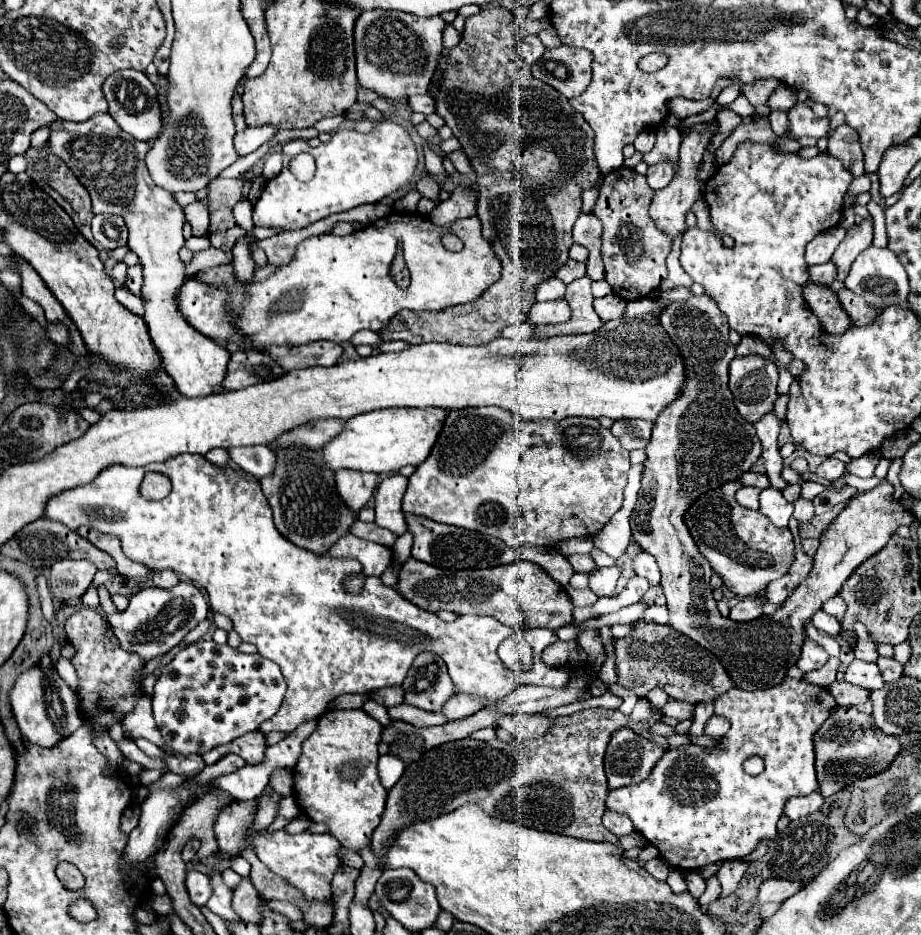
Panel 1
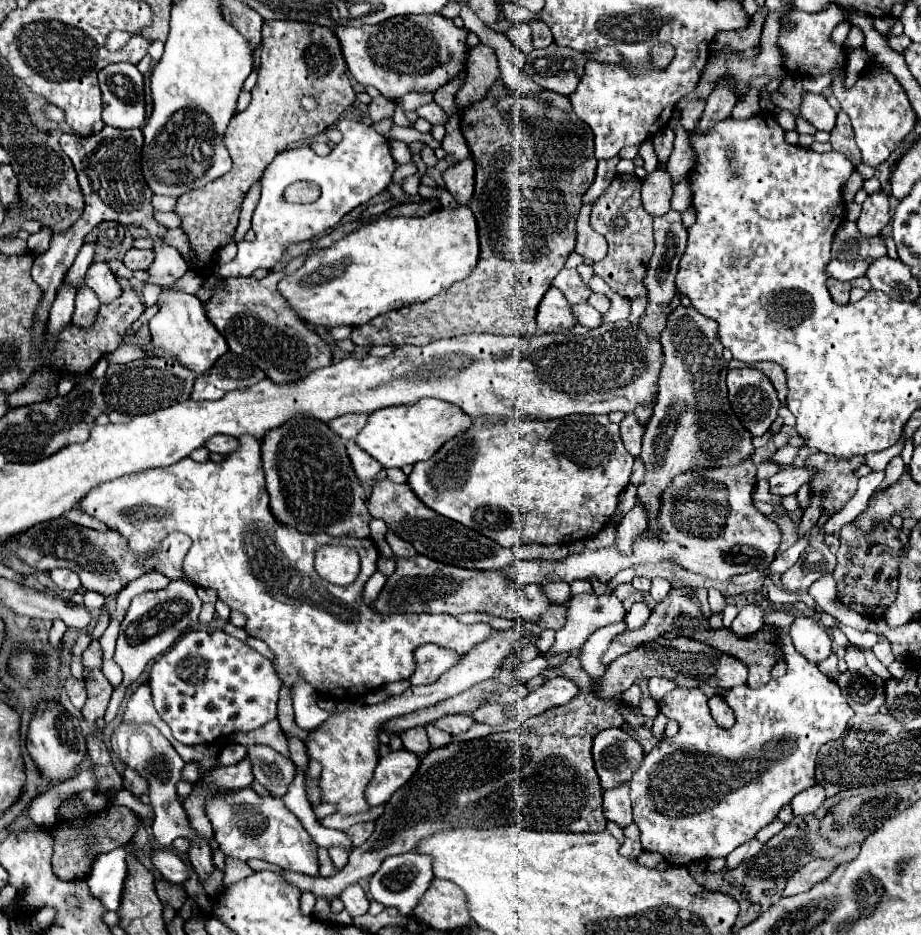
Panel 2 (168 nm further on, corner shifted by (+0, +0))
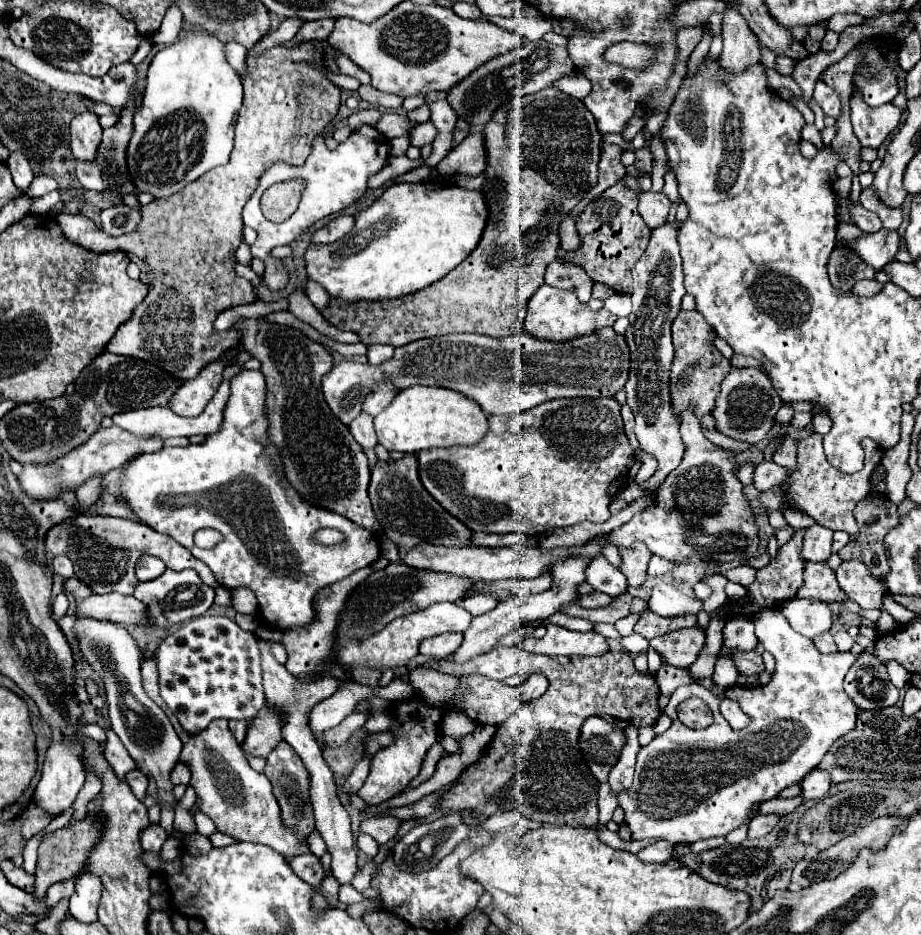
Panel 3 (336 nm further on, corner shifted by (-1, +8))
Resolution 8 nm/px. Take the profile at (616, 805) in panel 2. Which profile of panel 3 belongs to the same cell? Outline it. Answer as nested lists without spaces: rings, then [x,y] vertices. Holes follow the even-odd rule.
[[[630,724],[630,726],[624,728],[624,734],[626,734],[628,742],[626,742],[626,746],[622,748],[620,760],[618,760],[618,764],[610,770],[610,778],[608,778],[612,796],[616,796],[616,798],[618,798],[620,792],[628,790],[628,786],[632,784],[634,762],[636,762],[638,750],[640,750],[640,744],[638,744],[638,728],[636,728],[634,724]]]

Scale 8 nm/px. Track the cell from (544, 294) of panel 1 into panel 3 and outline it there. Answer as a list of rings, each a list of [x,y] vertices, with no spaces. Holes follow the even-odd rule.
[[[542,284],[536,294],[528,300],[526,310],[524,310],[524,332],[536,336],[536,338],[544,338],[544,340],[570,340],[582,334],[592,334],[598,328],[604,326],[612,326],[616,322],[616,316],[610,314],[606,308],[592,312],[588,304],[582,304],[572,292],[568,290],[560,290],[560,288],[552,288],[548,284]]]

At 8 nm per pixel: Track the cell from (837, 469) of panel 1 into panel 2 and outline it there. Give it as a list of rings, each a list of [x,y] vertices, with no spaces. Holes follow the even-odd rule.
[[[785,468],[769,478],[769,490],[771,494],[777,494],[777,496],[789,496],[789,494],[795,494],[799,486],[807,484],[809,480],[811,480],[811,470]]]

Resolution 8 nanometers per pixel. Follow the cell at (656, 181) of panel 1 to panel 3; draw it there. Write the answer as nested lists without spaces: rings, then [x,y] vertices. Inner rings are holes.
[[[642,192],[638,198],[640,198],[638,212],[650,228],[656,228],[666,222],[672,204],[668,202],[668,196],[664,192]]]

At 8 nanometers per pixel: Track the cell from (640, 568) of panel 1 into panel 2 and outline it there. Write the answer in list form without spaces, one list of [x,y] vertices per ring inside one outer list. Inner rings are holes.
[[[657,578],[653,580],[653,586],[651,586],[651,596],[655,602],[661,602],[669,592],[669,582],[663,580],[663,578]]]

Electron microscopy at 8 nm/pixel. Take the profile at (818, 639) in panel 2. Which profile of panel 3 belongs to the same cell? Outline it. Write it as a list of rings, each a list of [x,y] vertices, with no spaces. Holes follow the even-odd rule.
[[[794,598],[780,606],[784,618],[788,618],[792,630],[804,634],[806,638],[816,638],[832,628],[832,612],[826,602]]]

